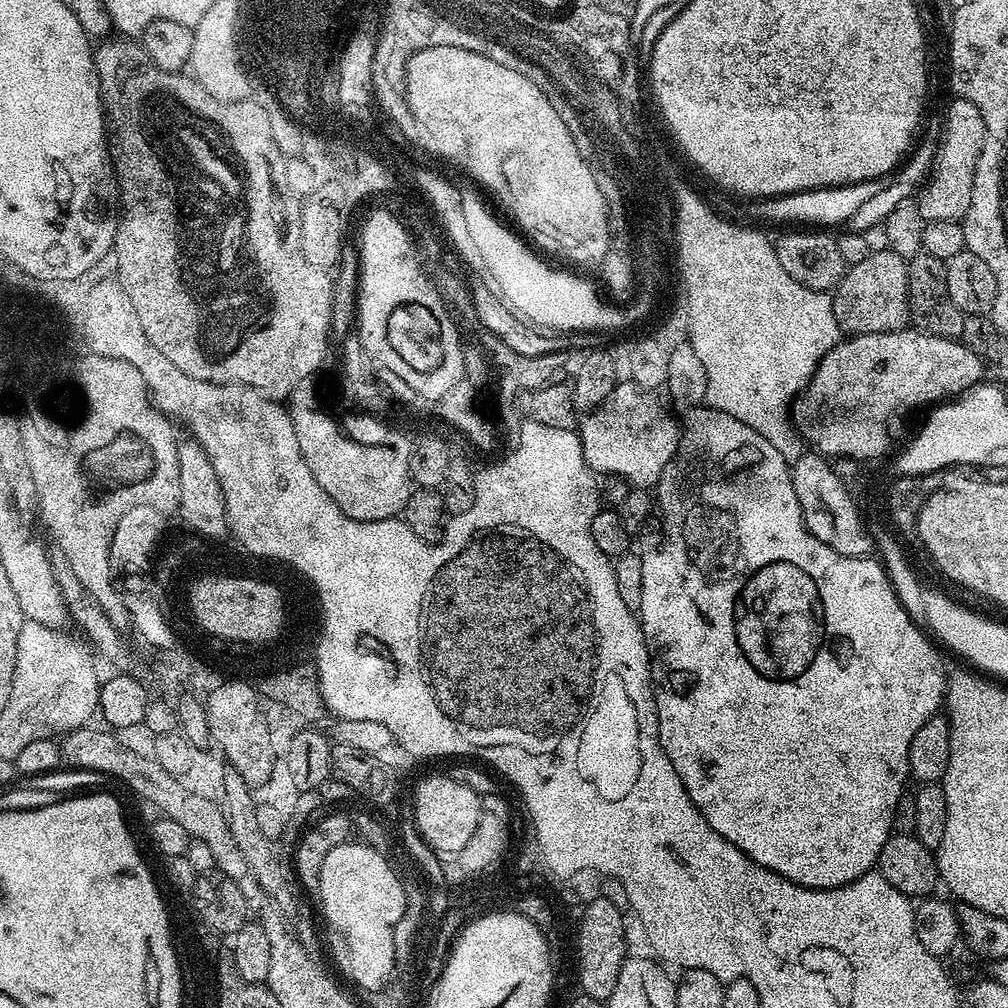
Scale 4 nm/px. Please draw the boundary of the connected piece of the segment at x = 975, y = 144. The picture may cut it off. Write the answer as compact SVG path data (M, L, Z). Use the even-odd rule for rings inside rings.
M956 98L953 101L944 116L944 133L939 133L936 157L930 175L919 189L921 192L918 211L920 219L925 222L960 220L963 217L964 209L968 207L968 195L972 192L972 179L976 173L980 151L984 145L984 123L978 106L974 106L974 102L969 100Z

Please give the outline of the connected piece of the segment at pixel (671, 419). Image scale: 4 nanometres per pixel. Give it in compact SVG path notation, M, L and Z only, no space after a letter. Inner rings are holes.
M620 382L612 391L612 395L595 412L583 417L578 435L582 442L584 457L593 473L619 476L636 490L652 490L659 484L660 475L664 473L678 450L682 428L681 425L676 425L677 417L665 405L664 409L652 396L655 395L651 391L638 388L631 382Z

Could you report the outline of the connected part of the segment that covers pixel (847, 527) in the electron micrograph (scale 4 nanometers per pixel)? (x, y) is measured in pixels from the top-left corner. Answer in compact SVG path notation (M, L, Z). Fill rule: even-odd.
M805 451L791 465L792 485L794 494L798 494L798 506L802 510L804 525L826 546L830 546L832 552L837 552L843 556L863 556L869 542L864 539L864 533L860 532L860 525L857 524L856 516L852 514L852 506L844 491L847 489L845 481L831 470L833 467L829 461L821 455Z

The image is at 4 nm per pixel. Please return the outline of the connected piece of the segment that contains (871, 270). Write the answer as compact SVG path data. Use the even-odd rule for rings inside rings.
M871 251L862 262L851 265L832 294L832 309L843 335L898 332L910 320L908 302L908 268L905 257L889 251Z

